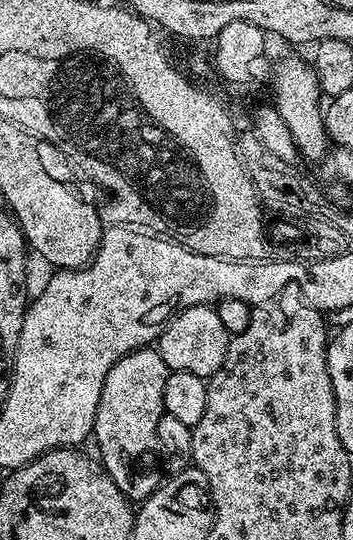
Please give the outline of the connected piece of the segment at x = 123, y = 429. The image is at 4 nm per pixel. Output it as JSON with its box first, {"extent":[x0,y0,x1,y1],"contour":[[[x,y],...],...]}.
{"extent":[92,349,167,495],"contour":[[[157,349],[134,350],[131,354],[124,355],[108,372],[104,388],[100,392],[100,404],[96,408],[92,435],[93,441],[98,441],[97,457],[108,476],[112,476],[116,488],[131,495],[141,495],[147,489],[144,479],[130,479],[130,469],[141,454],[146,454],[149,450],[158,450],[156,424],[160,424],[160,416],[164,413],[162,401],[167,373],[164,360]]]}

